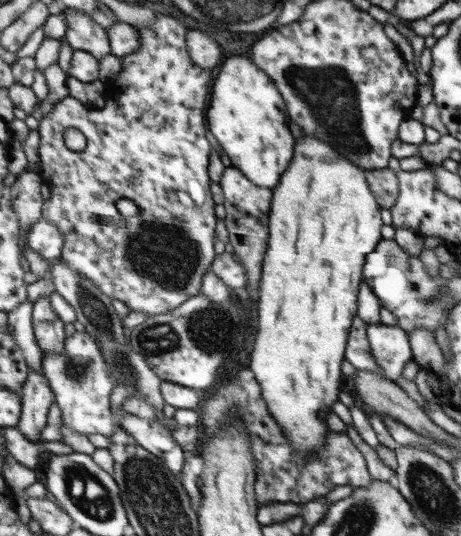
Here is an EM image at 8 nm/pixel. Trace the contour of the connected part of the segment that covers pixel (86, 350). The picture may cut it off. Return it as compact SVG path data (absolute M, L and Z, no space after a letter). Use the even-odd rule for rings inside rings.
M76 331L71 337L66 336L64 352L43 350L42 372L48 378L55 402L62 412L62 422L74 432L85 435L98 432L108 437L117 428L109 404L113 382L98 344L88 332Z

